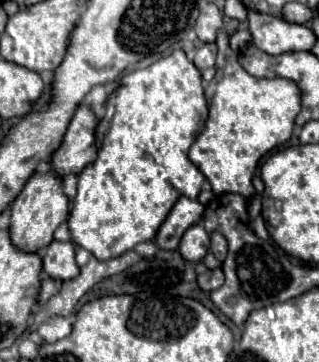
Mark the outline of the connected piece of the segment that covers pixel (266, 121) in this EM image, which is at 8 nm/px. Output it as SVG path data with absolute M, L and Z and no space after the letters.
M223 31L216 38L216 76L206 86L208 120L204 132L190 146L190 160L204 172L216 194L232 192L250 198L252 176L264 154L290 140L294 120L300 112L300 88L286 78L254 78L238 62Z

